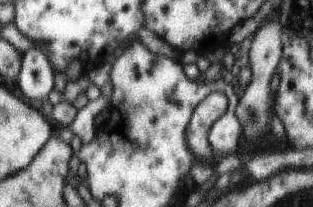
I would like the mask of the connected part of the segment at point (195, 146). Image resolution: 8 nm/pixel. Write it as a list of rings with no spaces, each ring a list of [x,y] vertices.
[[[214,91],[197,106],[189,122],[187,142],[196,159],[206,163],[219,163],[219,158],[215,157],[207,136],[212,123],[226,112],[228,103],[224,94]]]

